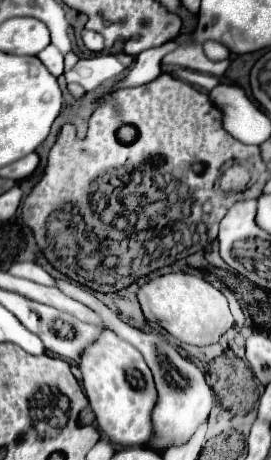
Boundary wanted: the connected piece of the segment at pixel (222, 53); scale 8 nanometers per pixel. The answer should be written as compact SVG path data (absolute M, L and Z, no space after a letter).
M206 41L206 43L204 43L204 53L208 55L208 59L214 59L214 61L230 59L228 47L224 47L222 43L216 43L216 41Z

